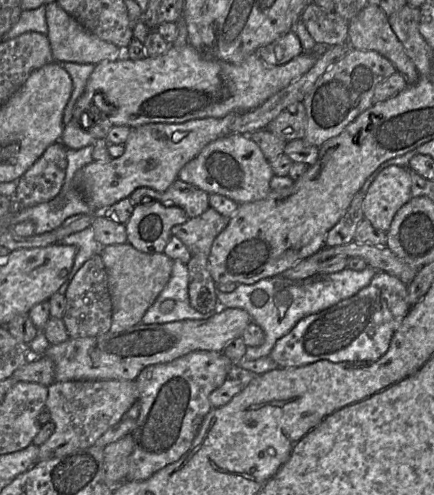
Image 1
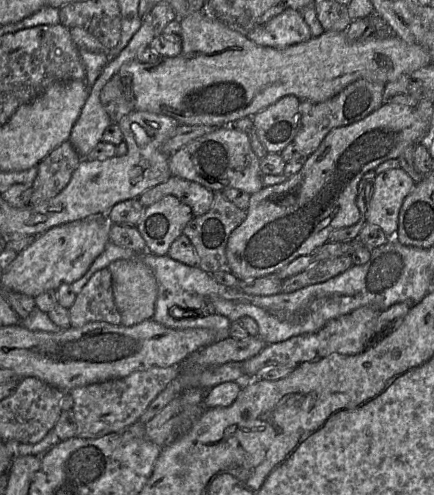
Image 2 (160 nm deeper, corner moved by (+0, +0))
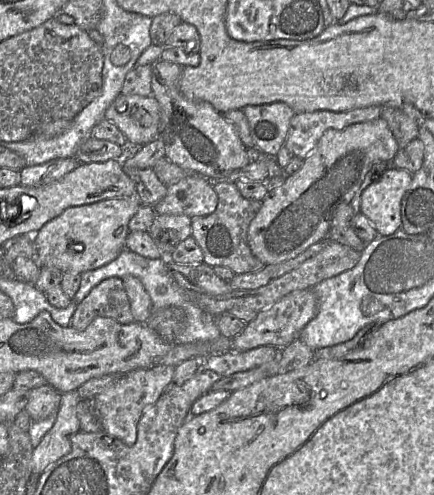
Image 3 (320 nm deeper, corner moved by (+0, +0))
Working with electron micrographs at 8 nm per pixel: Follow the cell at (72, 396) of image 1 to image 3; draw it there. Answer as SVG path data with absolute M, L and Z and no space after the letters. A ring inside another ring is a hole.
M155 365L147 369L129 372L115 381L94 399L95 408L102 424L102 431L132 446L137 440L137 424L144 410L154 404L172 382L174 366Z

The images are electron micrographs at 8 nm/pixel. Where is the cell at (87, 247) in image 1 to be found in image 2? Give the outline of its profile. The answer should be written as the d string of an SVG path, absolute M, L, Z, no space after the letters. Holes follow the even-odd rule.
M109 241L104 251L94 260L88 271L80 279L70 285L71 290L75 294L78 294L96 271L108 268L113 261L130 259L141 260L153 272L157 280L158 296L155 304L155 312L152 317L155 322L165 327L178 330L189 328L209 329L214 334L214 343L229 337L231 321L223 315L212 314L209 316L184 317L186 310L197 311L202 307L204 302L204 296L201 296L202 289L215 288L212 284L212 281L214 282L215 279L211 274L206 273L201 268L188 266L172 259L168 255L156 256L150 252L136 253Z

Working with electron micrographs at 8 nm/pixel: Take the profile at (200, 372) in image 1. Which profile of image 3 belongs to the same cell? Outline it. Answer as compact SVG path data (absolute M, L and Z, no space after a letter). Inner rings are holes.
M311 289L291 292L270 307L257 313L255 319L233 338L230 351L244 352L260 346L282 349L298 339L301 330L316 315L317 309L318 300Z

